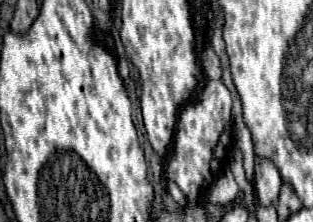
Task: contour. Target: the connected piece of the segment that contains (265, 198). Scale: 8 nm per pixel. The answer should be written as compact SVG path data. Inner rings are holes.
M261 158L261 172L255 170L253 188L255 188L257 200L261 204L275 204L275 200L279 198L281 176L279 176L279 170L275 168L275 164L271 160Z

